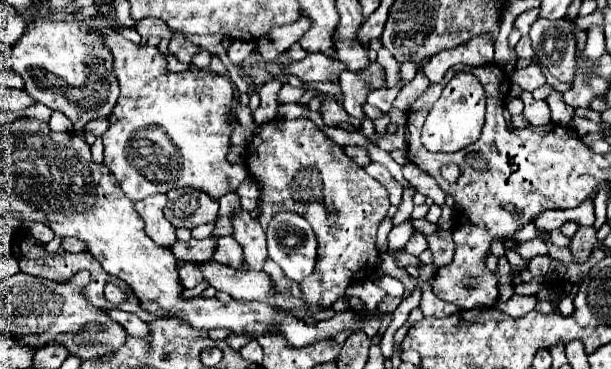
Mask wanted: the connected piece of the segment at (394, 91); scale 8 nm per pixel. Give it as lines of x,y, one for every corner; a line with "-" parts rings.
399,79
397,88
383,88
370,92
367,97
367,103
377,107
384,114
388,113
392,108
393,101
403,86
403,82

